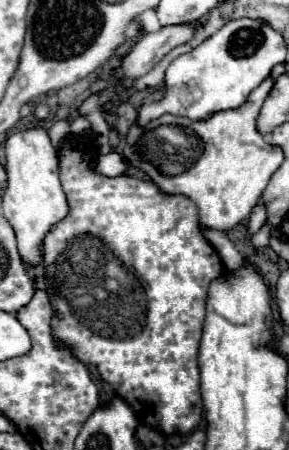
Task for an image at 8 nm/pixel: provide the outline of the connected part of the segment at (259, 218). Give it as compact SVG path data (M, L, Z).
M260 200L254 208L252 208L252 214L250 214L250 222L248 222L248 230L254 234L266 220L266 204Z

